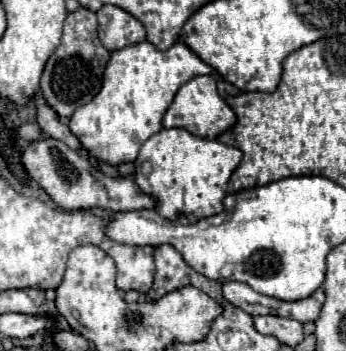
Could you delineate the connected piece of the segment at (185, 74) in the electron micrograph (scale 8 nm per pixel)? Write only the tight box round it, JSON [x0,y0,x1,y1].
[69,40,213,166]

